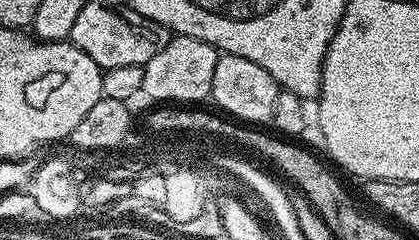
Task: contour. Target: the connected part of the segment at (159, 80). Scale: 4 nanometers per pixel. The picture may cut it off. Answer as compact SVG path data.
M175 36L165 46L165 50L161 50L161 54L153 54L153 58L149 58L149 62L143 65L143 91L144 97L155 100L151 102L178 102L183 106L195 106L199 100L207 100L211 95L211 87L213 86L213 70L217 70L217 62L220 53L213 46L209 46L205 42L201 42L192 36Z

